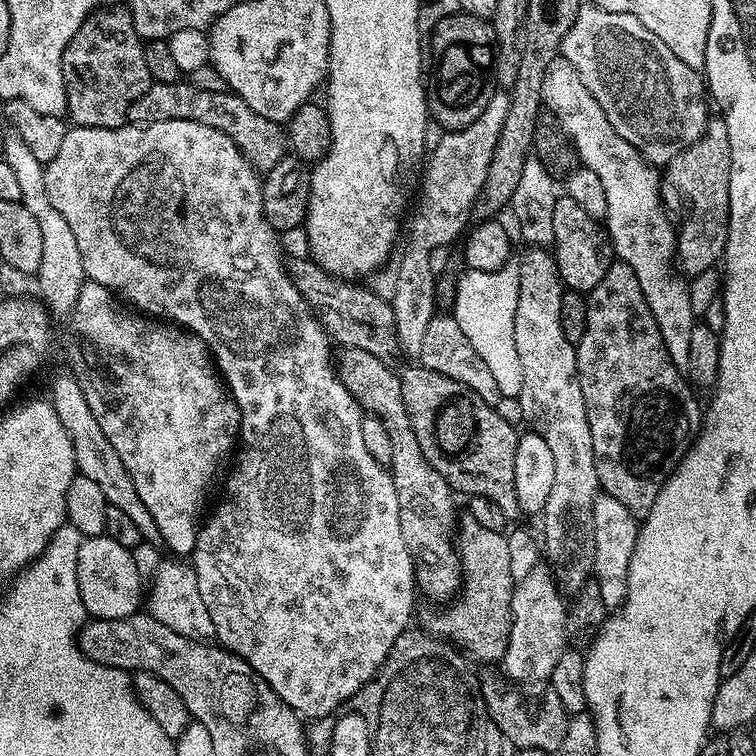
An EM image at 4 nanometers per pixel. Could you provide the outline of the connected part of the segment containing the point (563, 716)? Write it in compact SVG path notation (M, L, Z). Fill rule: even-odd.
M492 676L483 677L482 691L484 700L488 703L490 718L498 726L501 737L509 745L513 744L513 749L533 748L542 750L546 754L552 754L562 746L562 738L566 734L570 714L562 706L558 694L544 690L540 700L524 700L524 696L520 692L500 692L500 688Z

